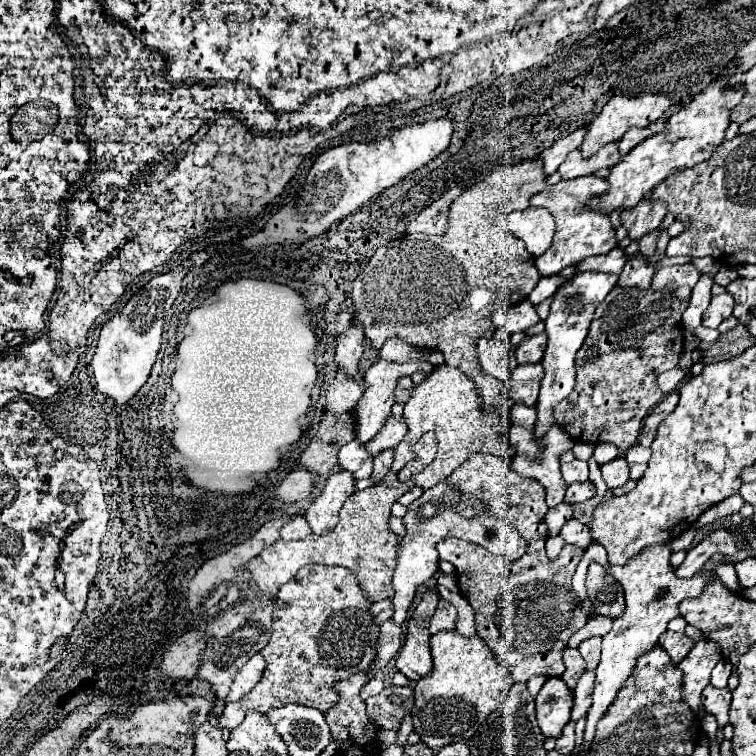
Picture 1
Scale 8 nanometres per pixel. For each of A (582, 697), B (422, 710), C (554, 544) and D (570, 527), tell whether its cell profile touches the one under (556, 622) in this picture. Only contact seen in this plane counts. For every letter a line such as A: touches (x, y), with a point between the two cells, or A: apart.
A: apart
B: touches (496, 656)
C: touches (546, 553)
D: touches (575, 545)

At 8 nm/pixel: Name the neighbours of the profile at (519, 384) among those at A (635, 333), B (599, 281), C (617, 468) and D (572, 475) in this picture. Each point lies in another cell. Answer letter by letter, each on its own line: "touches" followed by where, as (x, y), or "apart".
A: apart
B: touches (540, 382)
C: apart
D: apart

